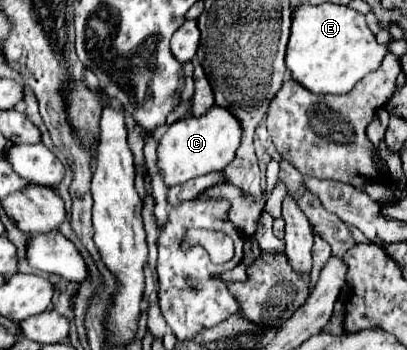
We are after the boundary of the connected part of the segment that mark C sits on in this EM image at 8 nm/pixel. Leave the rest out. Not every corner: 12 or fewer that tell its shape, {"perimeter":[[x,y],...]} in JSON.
{"perimeter":[[220,105],[168,125],[158,167],[168,187],[222,171],[242,139]]}

